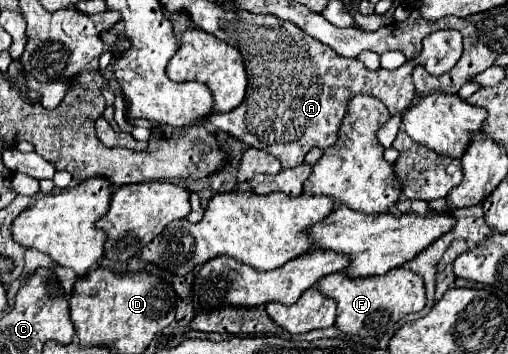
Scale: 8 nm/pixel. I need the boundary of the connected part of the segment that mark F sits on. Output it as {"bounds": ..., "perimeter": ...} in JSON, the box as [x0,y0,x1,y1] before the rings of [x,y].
{"bounds":[319,268,427,338],"perimeter":[[[393,268],[385,276],[369,276],[369,278],[349,278],[343,272],[337,272],[321,278],[319,290],[337,302],[335,326],[345,334],[353,334],[361,338],[381,336],[403,316],[423,310],[427,302],[423,278],[407,268]]]}

